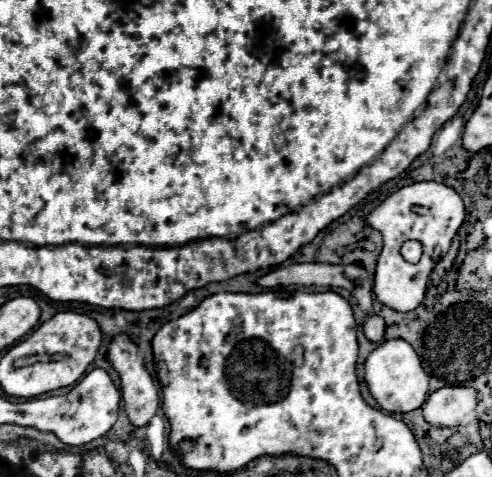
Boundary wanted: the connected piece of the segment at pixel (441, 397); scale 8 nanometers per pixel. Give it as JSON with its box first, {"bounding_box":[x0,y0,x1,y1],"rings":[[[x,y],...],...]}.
{"bounding_box":[422,387,476,427],"rings":[[[442,387],[434,391],[422,405],[424,419],[430,425],[456,427],[476,407],[476,391],[468,387]]]}

